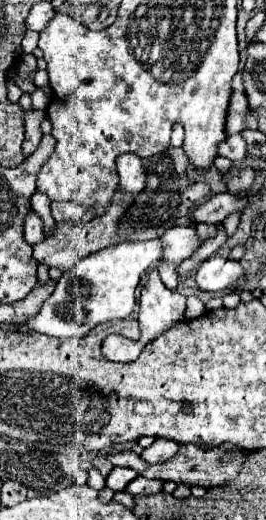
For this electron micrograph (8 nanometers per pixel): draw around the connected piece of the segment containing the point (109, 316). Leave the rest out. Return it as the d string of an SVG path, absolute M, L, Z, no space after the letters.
M156 238L142 244L116 244L82 258L76 268L62 274L54 292L42 302L40 312L28 316L24 324L34 332L58 338L80 338L102 322L128 318L136 304L136 286L140 274L152 266L152 262L162 258L162 250L164 242Z

